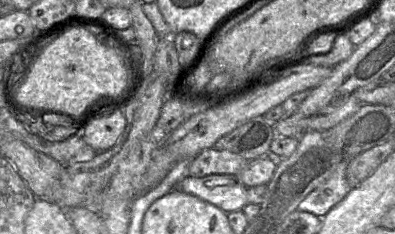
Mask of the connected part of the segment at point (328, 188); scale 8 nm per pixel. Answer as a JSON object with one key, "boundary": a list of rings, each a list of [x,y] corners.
{"boundary":[[[346,160],[342,161],[324,184],[314,189],[300,202],[297,210],[323,218],[340,203],[352,190],[346,178],[347,165]]]}

